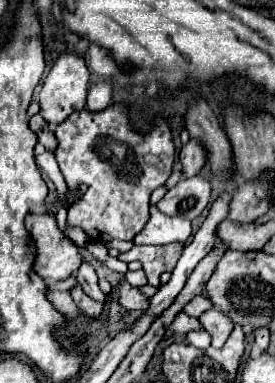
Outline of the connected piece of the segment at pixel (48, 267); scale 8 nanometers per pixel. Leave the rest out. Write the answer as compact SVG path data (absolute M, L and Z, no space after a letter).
M33 209L25 219L25 227L37 245L37 275L43 279L63 281L81 267L83 259L77 245L59 231L55 217L45 215L41 209Z

